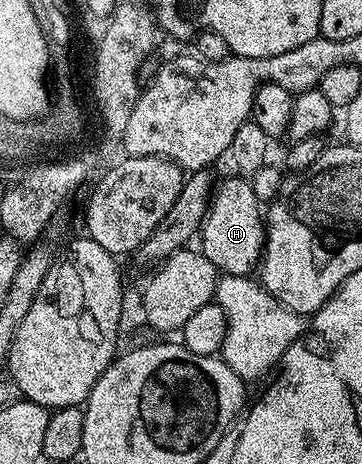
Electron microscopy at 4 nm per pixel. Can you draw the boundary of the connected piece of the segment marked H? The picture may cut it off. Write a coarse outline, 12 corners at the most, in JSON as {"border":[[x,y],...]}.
{"border":[[248,178],[216,184],[199,250],[221,275],[252,276],[265,250]]}

